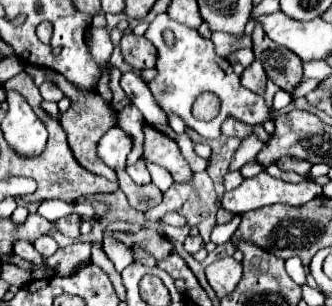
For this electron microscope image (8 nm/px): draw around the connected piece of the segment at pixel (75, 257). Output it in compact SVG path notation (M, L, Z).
M75 242L75 244L69 244L65 248L59 248L53 256L49 258L43 258L47 266L55 268L59 276L67 276L73 272L73 268L83 262L83 260L89 260L91 256L91 246L87 242Z

